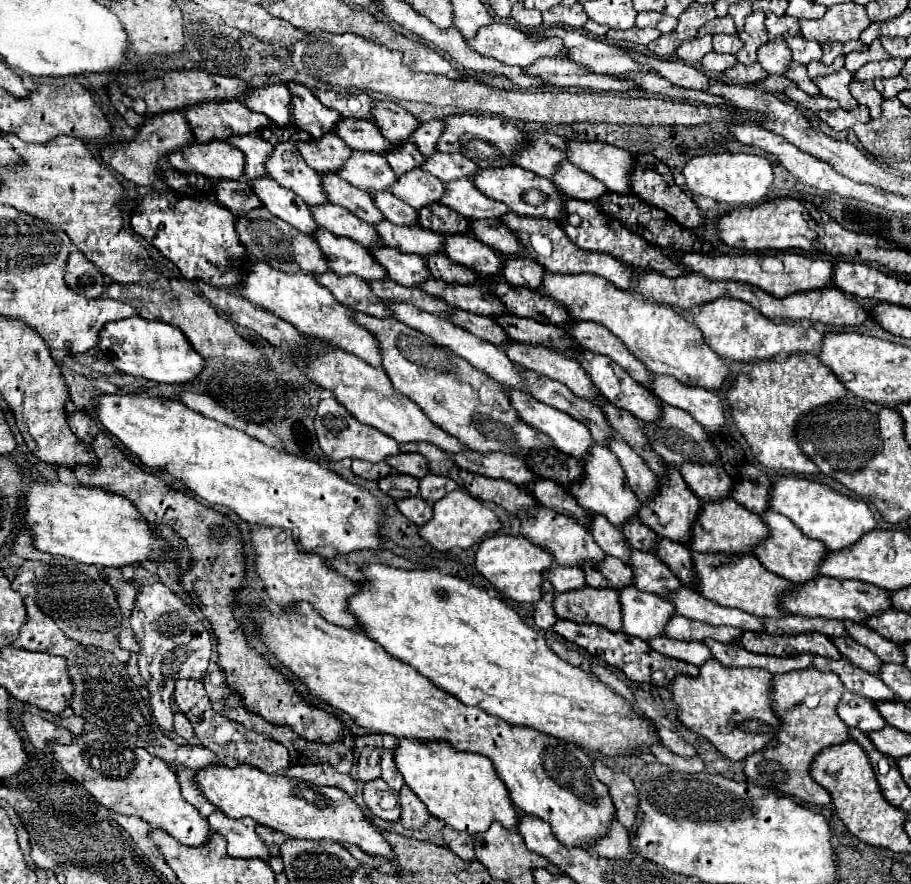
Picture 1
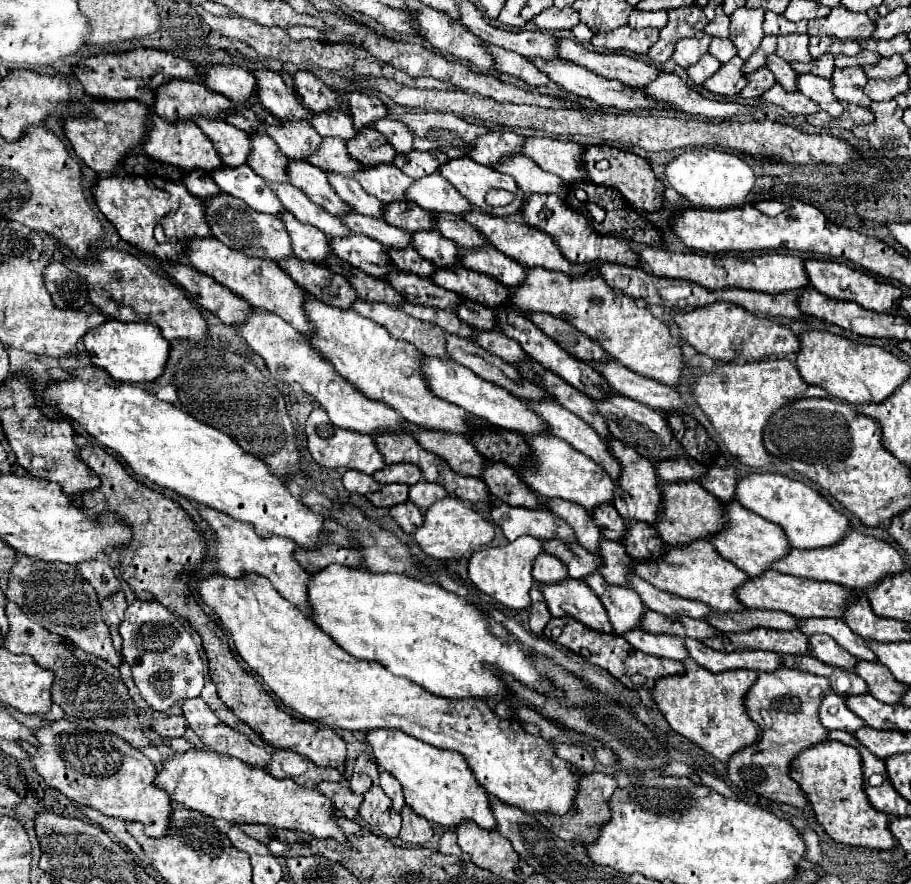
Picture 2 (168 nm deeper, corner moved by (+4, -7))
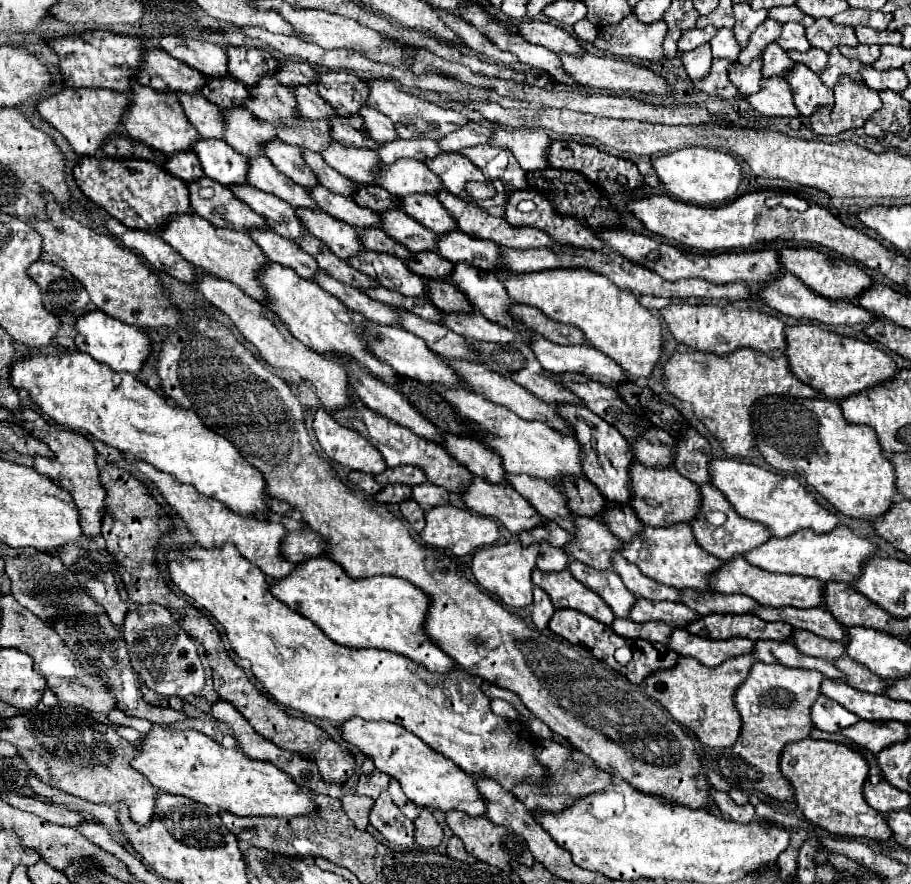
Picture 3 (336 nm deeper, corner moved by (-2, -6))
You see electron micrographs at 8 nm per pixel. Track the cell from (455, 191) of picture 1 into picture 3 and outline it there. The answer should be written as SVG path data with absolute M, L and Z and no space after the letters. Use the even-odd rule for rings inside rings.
M401 158L395 164L383 164L377 184L393 196L405 198L407 194L433 194L437 196L445 186L441 180L419 160Z

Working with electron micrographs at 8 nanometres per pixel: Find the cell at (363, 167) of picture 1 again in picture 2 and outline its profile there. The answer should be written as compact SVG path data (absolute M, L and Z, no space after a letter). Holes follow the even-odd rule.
M325 137L317 151L307 157L307 161L323 171L333 171L347 177L355 177L355 173L361 169L361 163L347 155L345 141L335 137Z

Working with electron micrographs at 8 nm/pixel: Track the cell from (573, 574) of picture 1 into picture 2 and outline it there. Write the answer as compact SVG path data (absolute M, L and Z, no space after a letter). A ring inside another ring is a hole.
M541 553L533 563L533 577L539 583L561 583L567 579L567 567L555 555Z

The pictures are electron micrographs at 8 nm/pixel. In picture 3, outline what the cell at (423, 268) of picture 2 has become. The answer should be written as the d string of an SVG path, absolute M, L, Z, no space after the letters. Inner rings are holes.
M361 230L361 240L367 250L393 254L401 260L411 258L411 252L405 246L401 246L399 242L395 242L393 238L389 238L389 234L385 234L383 230Z

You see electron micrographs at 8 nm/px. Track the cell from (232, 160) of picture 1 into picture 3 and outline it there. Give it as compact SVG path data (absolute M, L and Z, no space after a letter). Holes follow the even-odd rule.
M135 84L129 98L131 98L131 108L123 116L123 126L131 138L145 142L147 146L151 146L167 156L177 154L177 152L191 152L193 144L197 140L201 140L197 130L185 118L185 110L179 104L177 94L161 94L147 86Z

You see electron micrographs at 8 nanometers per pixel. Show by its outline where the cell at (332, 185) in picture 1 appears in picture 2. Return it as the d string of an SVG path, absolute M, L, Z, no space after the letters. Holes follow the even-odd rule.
M289 159L287 175L289 175L291 185L301 189L313 203L321 205L329 213L339 215L339 213L351 209L351 207L347 207L347 203L343 203L335 195L335 191L331 191L331 185L327 183L327 175L319 167L311 165L303 159Z

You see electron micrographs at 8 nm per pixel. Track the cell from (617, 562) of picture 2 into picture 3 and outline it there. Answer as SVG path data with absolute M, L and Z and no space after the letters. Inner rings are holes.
M579 516L575 524L577 534L573 542L565 546L565 552L569 552L571 558L589 564L591 568L611 570L611 558L615 552L621 552L623 542L609 534L609 528L601 520Z

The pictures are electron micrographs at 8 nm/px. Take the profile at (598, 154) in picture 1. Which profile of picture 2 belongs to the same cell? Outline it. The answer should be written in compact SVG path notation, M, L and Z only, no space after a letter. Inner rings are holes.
M527 137L521 145L519 153L535 161L543 171L549 171L561 179L579 179L579 165L575 159L579 159L579 151L583 151L583 145L573 141L561 141L561 139L547 139L547 137Z

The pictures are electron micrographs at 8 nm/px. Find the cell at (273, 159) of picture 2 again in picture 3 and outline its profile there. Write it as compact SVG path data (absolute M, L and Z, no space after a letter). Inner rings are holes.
M233 108L225 110L225 142L247 158L261 156L261 146L277 138L277 130L253 116L249 110Z

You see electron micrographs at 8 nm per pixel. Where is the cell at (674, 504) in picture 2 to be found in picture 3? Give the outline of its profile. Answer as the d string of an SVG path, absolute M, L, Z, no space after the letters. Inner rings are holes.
M635 462L631 466L631 478L633 478L631 506L643 524L647 524L647 526L673 526L673 524L681 524L681 522L689 524L697 516L699 504L701 504L699 486L695 482L687 480L685 476L677 474L677 470L647 468L647 466Z

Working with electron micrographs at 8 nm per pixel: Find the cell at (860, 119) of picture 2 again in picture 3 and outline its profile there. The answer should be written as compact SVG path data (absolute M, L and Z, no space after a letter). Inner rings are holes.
M849 78L841 80L837 86L861 86L861 98L849 92L835 92L835 106L829 112L827 108L819 108L811 116L811 128L815 134L839 134L843 130L861 128L879 108L879 92L873 92L865 84L855 84Z

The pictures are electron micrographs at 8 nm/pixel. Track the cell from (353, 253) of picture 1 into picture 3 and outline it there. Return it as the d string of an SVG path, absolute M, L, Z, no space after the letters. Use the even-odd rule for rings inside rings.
M229 186L229 188L239 200L249 204L255 212L263 214L269 220L269 226L273 226L273 230L283 238L297 242L301 234L307 234L303 222L295 214L295 208L283 202L281 198L275 198L273 194L261 192L253 186Z

